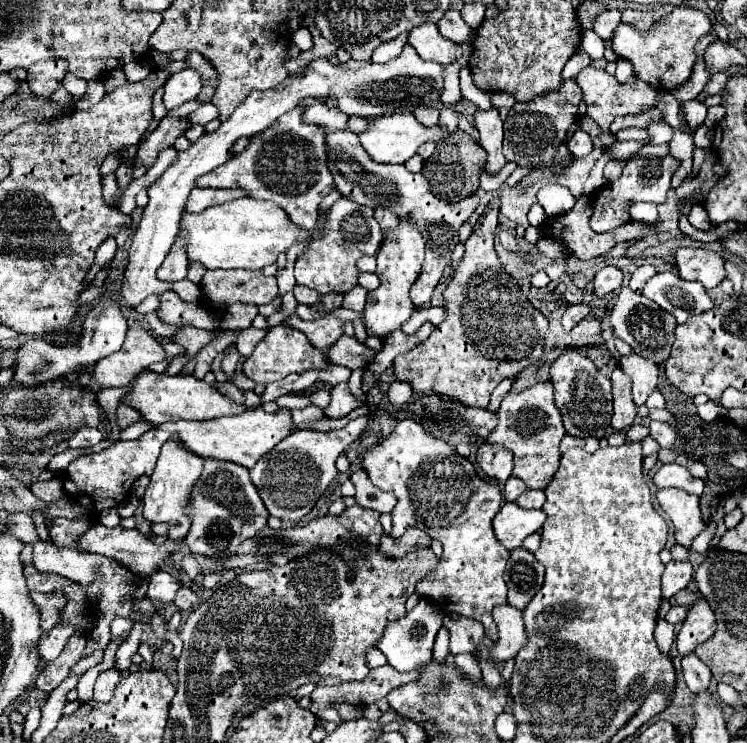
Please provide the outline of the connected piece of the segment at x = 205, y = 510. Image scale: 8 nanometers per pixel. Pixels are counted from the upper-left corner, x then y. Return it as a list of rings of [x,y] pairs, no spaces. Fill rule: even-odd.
[[[205,460],[205,470],[191,494],[189,516],[191,530],[185,538],[189,550],[207,558],[229,558],[237,554],[241,542],[255,538],[267,526],[269,512],[251,484],[247,468],[233,462]]]

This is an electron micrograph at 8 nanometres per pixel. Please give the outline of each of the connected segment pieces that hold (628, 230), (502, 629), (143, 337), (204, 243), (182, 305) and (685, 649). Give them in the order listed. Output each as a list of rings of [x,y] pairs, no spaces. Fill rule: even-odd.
[[[581,196],[581,198],[577,198],[575,206],[573,206],[569,212],[565,212],[563,216],[557,216],[557,218],[547,220],[541,230],[543,230],[545,236],[561,238],[561,240],[565,242],[565,248],[569,250],[569,254],[575,256],[575,258],[579,258],[579,260],[591,260],[591,258],[603,256],[603,254],[607,254],[615,244],[625,242],[625,240],[633,240],[633,238],[641,238],[641,236],[645,234],[645,224],[641,224],[641,222],[629,222],[629,224],[625,224],[625,226],[621,226],[621,228],[615,228],[613,232],[597,234],[597,232],[593,232],[593,230],[589,228],[589,218],[591,218],[591,214],[593,214],[593,208],[591,208],[591,204],[589,204],[589,198],[587,198],[587,196]]]
[[[505,604],[493,610],[493,618],[499,626],[499,640],[491,648],[491,656],[497,662],[505,662],[513,658],[529,640],[523,624],[523,612],[511,604]]]
[[[135,320],[127,330],[127,338],[121,350],[109,358],[101,358],[101,362],[95,364],[93,378],[101,388],[129,386],[131,380],[141,374],[141,370],[153,362],[161,362],[163,358],[163,346]]]
[[[241,198],[233,200],[221,206],[213,206],[201,214],[189,214],[185,212],[181,218],[181,232],[187,236],[187,254],[191,262],[201,262],[209,270],[215,268],[243,268],[243,270],[261,270],[267,264],[275,264],[277,256],[283,254],[293,242],[305,242],[305,230],[301,226],[293,226],[289,222],[285,210],[277,206],[275,202],[267,200],[253,200],[253,198]]]
[[[173,290],[159,294],[157,316],[165,324],[185,324],[185,326],[195,326],[203,330],[221,328],[221,320],[207,306],[183,302]]]
[[[701,598],[687,614],[687,620],[683,622],[679,634],[677,634],[677,646],[679,646],[679,654],[681,658],[695,654],[695,648],[703,642],[707,642],[717,630],[715,624],[715,616],[709,608],[709,604],[705,602],[705,598]]]

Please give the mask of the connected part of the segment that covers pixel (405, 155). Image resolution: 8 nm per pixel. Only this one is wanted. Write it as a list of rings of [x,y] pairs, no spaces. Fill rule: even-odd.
[[[403,112],[403,114],[385,114],[379,116],[375,120],[371,120],[369,128],[365,132],[359,134],[359,142],[365,148],[365,152],[375,160],[375,162],[383,162],[383,164],[405,164],[409,160],[409,156],[413,156],[417,152],[417,148],[429,140],[439,142],[447,138],[447,130],[433,126],[433,128],[425,128],[421,126],[415,116],[411,112]]]

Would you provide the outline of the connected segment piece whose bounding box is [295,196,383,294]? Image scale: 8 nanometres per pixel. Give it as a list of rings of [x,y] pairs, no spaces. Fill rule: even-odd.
[[[339,198],[327,212],[325,218],[325,232],[319,232],[319,240],[315,244],[309,244],[309,250],[297,258],[295,264],[295,278],[299,284],[317,290],[319,294],[329,294],[329,292],[349,292],[351,288],[357,286],[359,270],[357,270],[357,260],[363,256],[375,256],[383,232],[373,218],[373,210],[367,206],[359,206],[351,202],[349,198]]]

